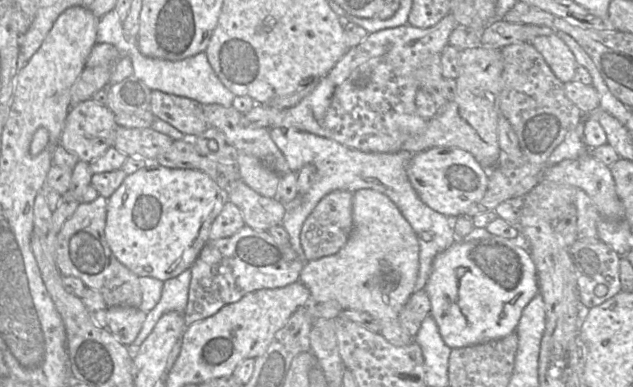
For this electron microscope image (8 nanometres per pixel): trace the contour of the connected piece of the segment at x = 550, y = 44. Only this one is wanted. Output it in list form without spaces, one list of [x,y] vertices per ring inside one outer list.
[[[556,32],[536,36],[530,43],[543,56],[554,75],[562,83],[573,81],[578,64],[572,51]]]

